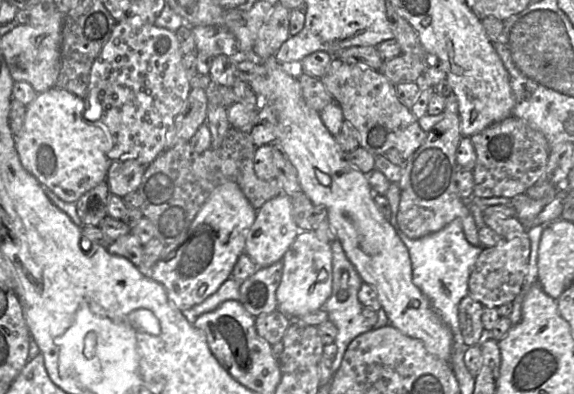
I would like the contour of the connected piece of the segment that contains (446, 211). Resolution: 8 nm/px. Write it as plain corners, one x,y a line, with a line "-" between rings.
451,93
446,98
443,119
428,132
425,141
402,168
398,182
400,203
397,222
401,231
411,239
419,239
437,232
452,220
460,218
467,241
474,246
481,245
468,202
460,197
456,184
456,151
463,137
460,121
457,98

